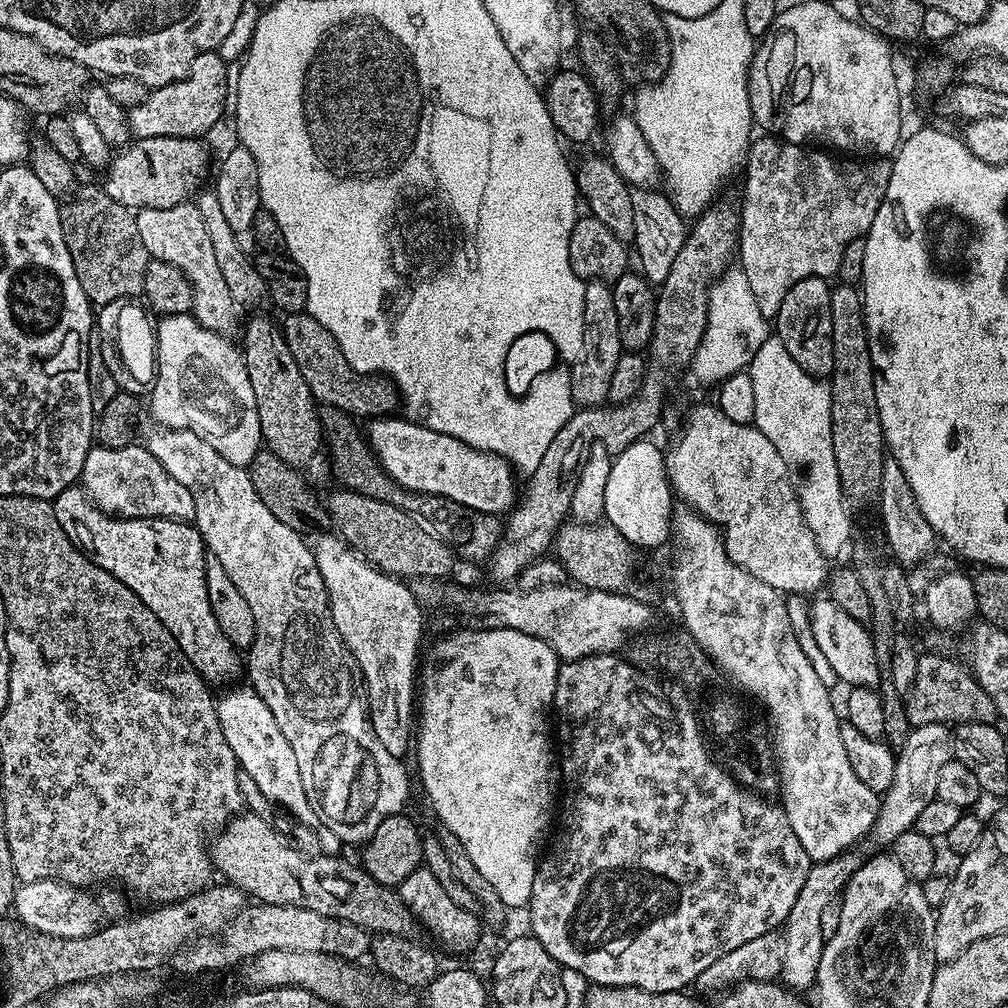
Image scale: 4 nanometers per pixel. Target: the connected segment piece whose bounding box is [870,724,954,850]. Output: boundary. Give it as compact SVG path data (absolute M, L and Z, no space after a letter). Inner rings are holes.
M931 724L912 728L906 738L906 744L896 752L894 766L894 782L883 793L878 810L878 818L872 826L870 840L881 844L881 849L891 849L898 837L917 827L916 819L927 810L931 804L937 803L938 778L942 766L954 759L952 755L953 729L947 724Z

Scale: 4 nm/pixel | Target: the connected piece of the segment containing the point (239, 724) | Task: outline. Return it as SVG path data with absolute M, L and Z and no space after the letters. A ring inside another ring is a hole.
M251 686L245 688L229 687L216 700L218 722L222 726L222 734L226 738L226 746L234 750L239 771L250 774L254 783L270 802L279 806L285 813L291 814L308 828L316 828L315 843L320 845L321 853L325 856L335 856L341 851L342 841L334 830L330 830L322 817L310 806L310 798L306 798L306 786L302 786L302 773L298 770L298 758L294 758L294 746L286 742L286 734L278 727L274 714L266 702Z

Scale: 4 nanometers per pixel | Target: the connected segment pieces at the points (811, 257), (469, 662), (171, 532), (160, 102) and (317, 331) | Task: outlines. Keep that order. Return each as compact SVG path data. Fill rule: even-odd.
M764 134L761 137L761 140L756 138L751 141L746 163L742 168L742 173L744 172L744 205L740 204L738 208L740 218L738 262L746 274L747 281L750 282L750 290L754 290L758 310L762 310L764 317L774 318L782 306L782 298L786 298L786 290L790 290L790 286L794 286L794 282L802 282L802 278L810 278L811 276L835 277L840 270L842 250L846 250L846 246L850 246L850 242L867 237L870 226L874 222L874 214L878 214L878 206L886 194L886 186L890 182L892 165L884 158L869 159L867 161L869 164L859 164L856 161L859 159L856 158L835 160L834 157L827 156L824 153L827 151L824 150L811 152L811 147L802 144L789 144L788 141L781 140L771 134Z
M492 626L496 628L464 628L461 632L452 632L444 636L432 648L432 656L423 657L422 671L418 676L418 739L414 744L414 756L420 763L420 780L424 783L424 792L432 803L438 819L444 823L447 831L454 833L458 842L470 854L470 862L494 886L494 894L504 903L505 909L520 908L527 909L532 891L534 890L534 878L538 867L538 856L532 853L532 847L544 840L548 827L553 827L554 813L558 808L558 784L552 781L554 776L554 732L550 727L550 709L556 689L556 679L561 661L556 651L546 642L534 638L530 634L522 634L522 630L514 630L503 626Z
M73 486L62 490L52 501L54 518L58 518L58 526L66 530L66 538L78 545L81 552L93 560L102 570L114 574L118 582L130 586L150 610L170 630L170 634L178 642L182 654L186 654L188 661L198 670L198 674L209 685L227 685L242 672L242 656L236 647L222 634L222 626L218 626L218 618L214 618L214 610L210 610L210 594L206 594L206 566L204 557L206 545L200 536L200 531L191 523L183 520L147 520L146 518L126 518L125 516L111 516L97 508L88 498L83 487Z
M219 51L198 54L189 72L180 81L151 89L145 100L140 100L133 108L127 109L126 123L129 133L141 140L167 136L203 137L203 132L210 131L224 112L224 86L229 83L227 72L226 62L220 57Z
M307 311L290 312L283 317L282 331L286 338L286 346L290 346L290 354L294 354L294 362L298 362L298 370L302 370L302 378L306 378L306 386L310 386L310 394L321 405L341 408L353 418L368 415L368 418L384 418L395 413L398 408L398 389L391 380L373 374L367 378L354 374L352 367L344 361L336 340L321 324L309 316Z

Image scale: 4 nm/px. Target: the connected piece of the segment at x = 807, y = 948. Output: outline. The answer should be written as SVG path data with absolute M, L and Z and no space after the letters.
M856 850L843 852L840 856L834 856L830 860L821 860L813 863L806 874L806 882L802 886L802 894L798 894L798 902L794 902L794 910L790 910L786 921L786 939L788 949L784 959L784 971L782 980L787 987L793 990L813 987L816 984L818 966L822 962L824 945L826 943L826 931L824 932L824 911L832 904L832 895L836 888L847 888L848 881L859 870L862 856Z

